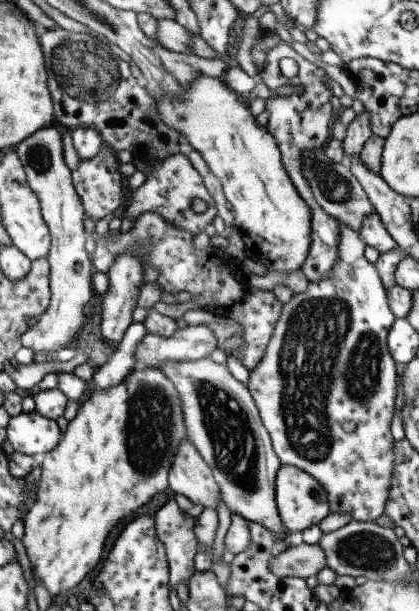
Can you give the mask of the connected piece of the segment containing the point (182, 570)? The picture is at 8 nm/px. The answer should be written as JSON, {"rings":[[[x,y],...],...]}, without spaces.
{"rings":[[[176,499],[158,512],[156,520],[160,538],[166,543],[168,560],[170,560],[171,586],[187,582],[195,576],[196,557],[201,540],[196,532],[196,517],[184,514]]]}

